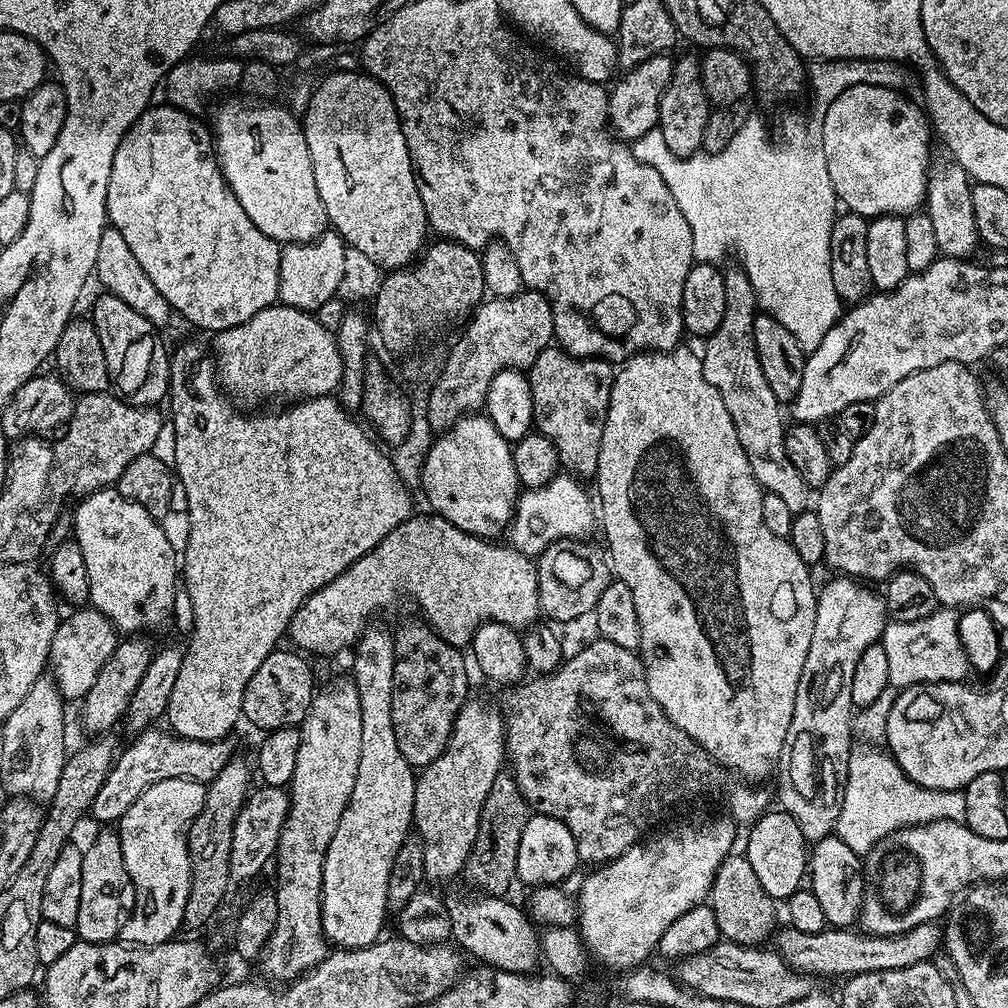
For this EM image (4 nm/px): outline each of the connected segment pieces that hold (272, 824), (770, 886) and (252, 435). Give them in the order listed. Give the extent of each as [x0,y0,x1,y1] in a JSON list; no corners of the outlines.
[[230,786,289,885],[746,810,810,902],[166,344,414,741]]

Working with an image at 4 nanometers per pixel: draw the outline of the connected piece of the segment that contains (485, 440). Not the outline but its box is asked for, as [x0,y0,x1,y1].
[419,414,522,538]

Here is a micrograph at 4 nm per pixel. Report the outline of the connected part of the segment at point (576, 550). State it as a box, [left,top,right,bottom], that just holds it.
[535,538,614,625]

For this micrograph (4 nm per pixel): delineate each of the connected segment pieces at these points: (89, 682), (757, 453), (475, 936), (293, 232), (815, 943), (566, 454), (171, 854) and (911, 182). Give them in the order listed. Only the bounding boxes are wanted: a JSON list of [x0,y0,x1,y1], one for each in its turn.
[[48,607,118,701],[702,266,810,514],[445,894,542,975],[214,102,329,246],[774,922,942,978],[526,346,613,478],[119,778,205,948],[819,84,930,218]]

